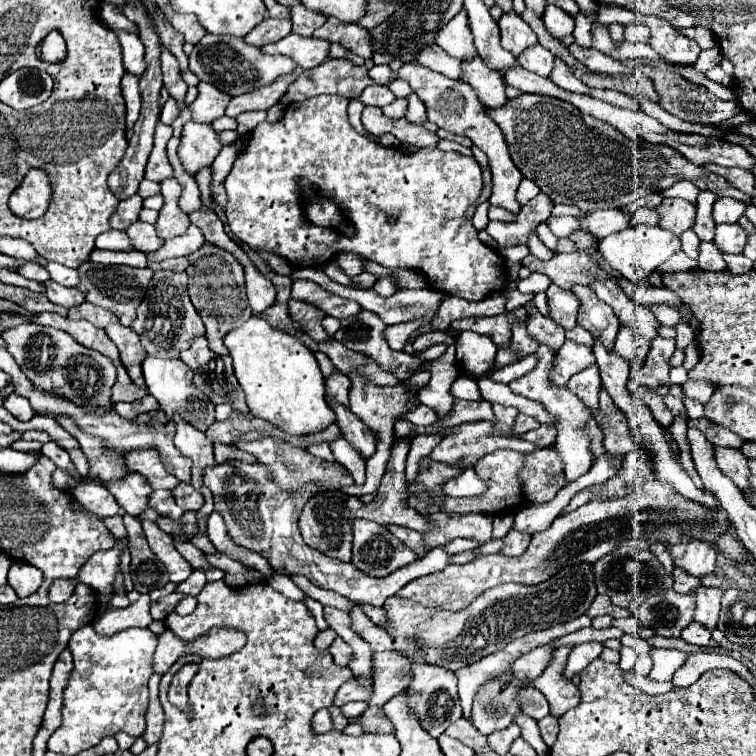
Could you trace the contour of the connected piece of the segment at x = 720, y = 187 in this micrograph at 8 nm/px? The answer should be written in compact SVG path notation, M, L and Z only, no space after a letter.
M521 93L519 97L509 99L501 109L485 109L485 113L489 113L489 117L501 127L511 159L517 165L517 169L523 173L523 177L535 181L541 187L541 191L547 193L555 203L577 205L581 209L581 215L587 215L589 211L605 209L605 207L625 207L639 197L661 193L681 179L693 181L703 191L711 191L715 195L727 195L751 205L749 195L731 187L721 175L715 175L707 171L705 167L697 167L689 163L679 151L667 145L649 143L645 139L629 139L623 133L617 133L617 129L613 129L611 125L597 121L595 117L581 115L577 107L561 99L545 97L537 93Z

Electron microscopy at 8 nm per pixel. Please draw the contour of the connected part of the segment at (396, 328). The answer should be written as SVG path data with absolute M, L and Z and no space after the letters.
M431 319L407 321L399 323L399 325L391 325L391 327L387 327L387 329L383 331L383 339L387 341L387 345L389 345L391 349L401 351L403 345L405 345L405 341L407 341L407 337L411 335L411 331L415 331L415 329L419 329L421 325L427 325L427 323L431 323Z

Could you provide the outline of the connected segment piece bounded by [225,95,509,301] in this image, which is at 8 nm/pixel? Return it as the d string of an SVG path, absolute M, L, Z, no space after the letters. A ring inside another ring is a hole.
M317 95L317 97L311 97L307 101L301 101L301 103L293 103L293 111L287 107L285 109L285 115L281 121L277 123L259 123L249 139L247 139L247 145L243 147L241 155L235 159L233 167L231 167L231 173L227 175L227 181L225 181L225 189L227 189L227 207L225 207L225 213L227 213L227 221L229 221L229 227L231 231L243 241L247 243L251 249L255 251L269 251L269 253L275 253L275 255L281 255L283 259L287 259L293 267L325 267L337 253L343 253L347 249L355 249L355 253L361 253L361 257L369 259L369 261L375 261L383 267L405 267L405 269L417 269L417 271L423 271L425 275L425 281L431 289L435 291L441 291L445 295L453 295L453 297L461 297L461 299L467 299L467 301L481 301L485 297L489 297L491 293L495 291L505 291L505 285L509 283L509 275L507 275L507 267L503 267L503 257L483 245L477 237L477 231L475 227L465 221L465 211L467 207L479 199L481 195L481 167L479 163L473 159L473 157L465 157L461 153L455 153L455 151L441 151L437 147L433 149L419 149L417 153L405 153L401 147L383 147L383 145L377 145L369 139L365 139L363 135L359 135L351 125L349 125L349 119L347 119L347 99L341 97L341 95ZM311 195L317 195L317 197L325 197L329 201L333 201L341 213L355 225L357 233L355 237L345 237L339 229L327 229L327 227L317 227L313 225L307 215L305 215L305 203Z

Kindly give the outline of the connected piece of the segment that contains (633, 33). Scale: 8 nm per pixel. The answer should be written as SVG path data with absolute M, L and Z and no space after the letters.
M635 21L633 25L625 25L625 39L629 43L645 43L649 39L647 27L641 21Z

